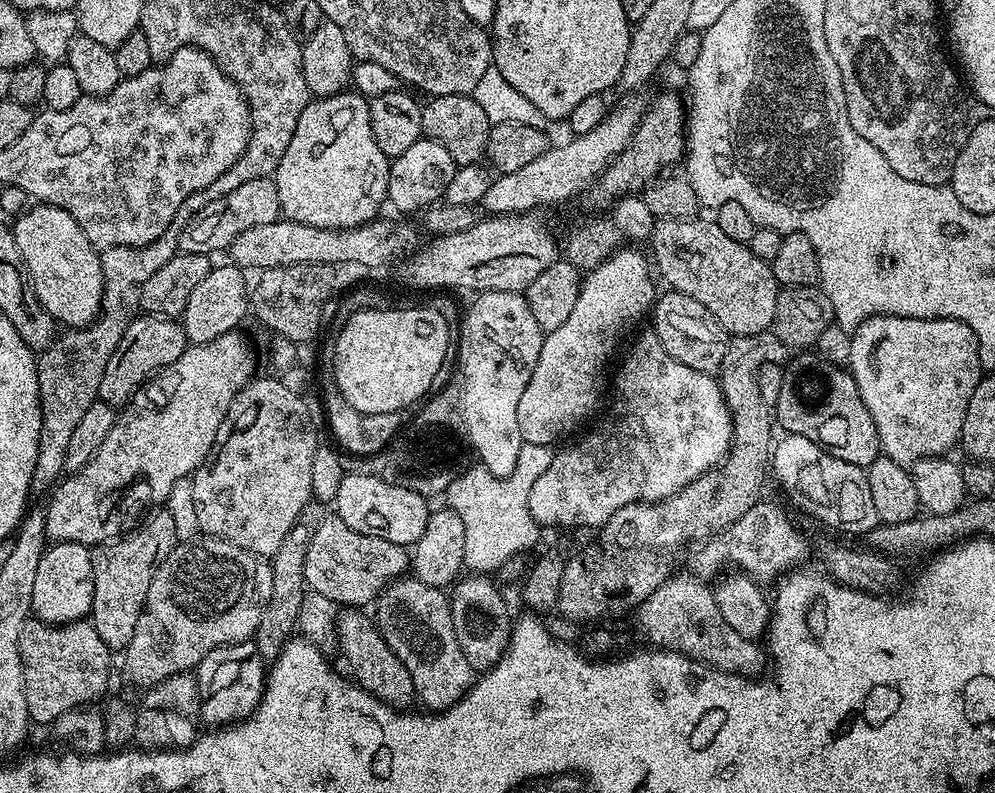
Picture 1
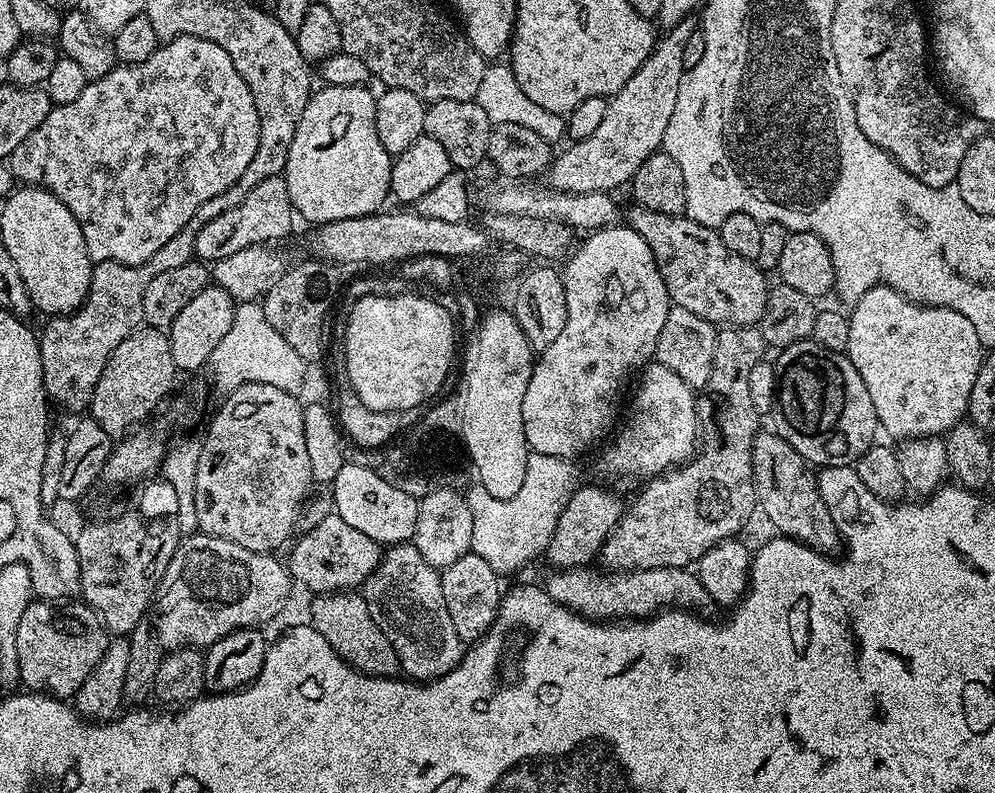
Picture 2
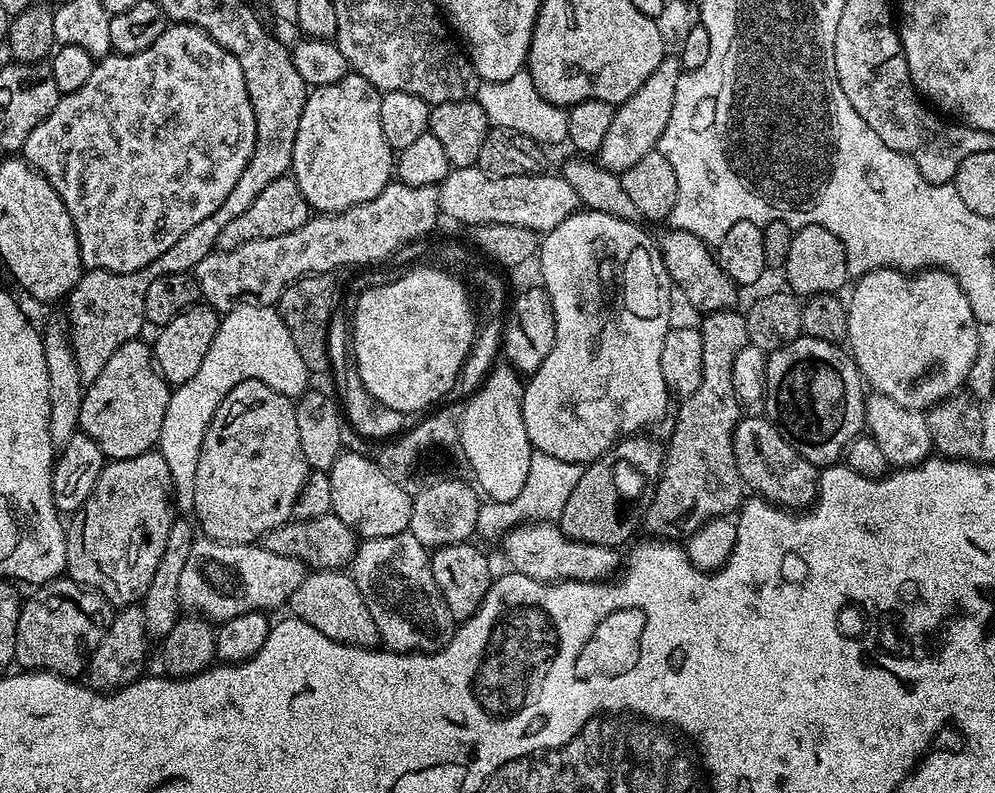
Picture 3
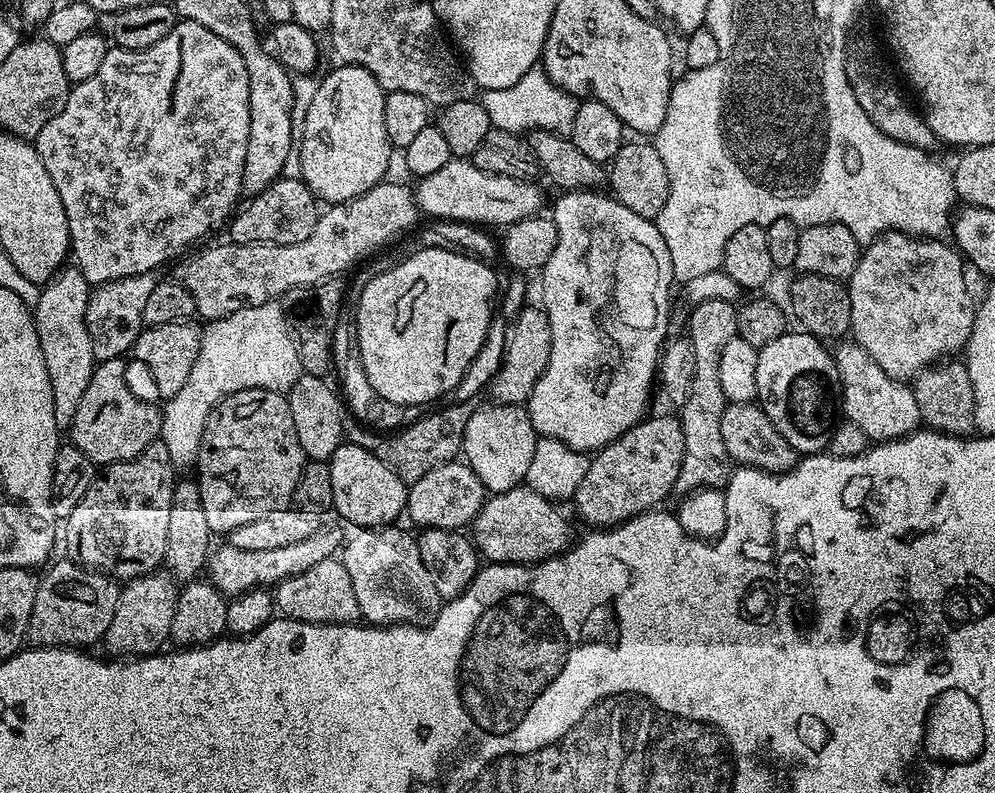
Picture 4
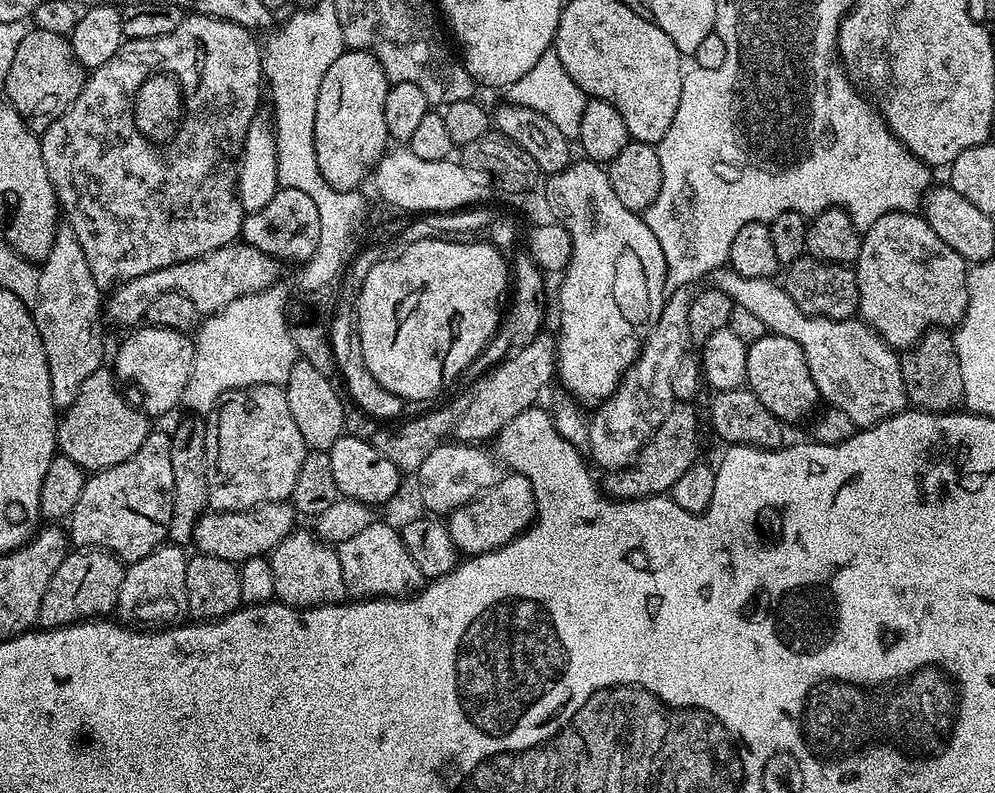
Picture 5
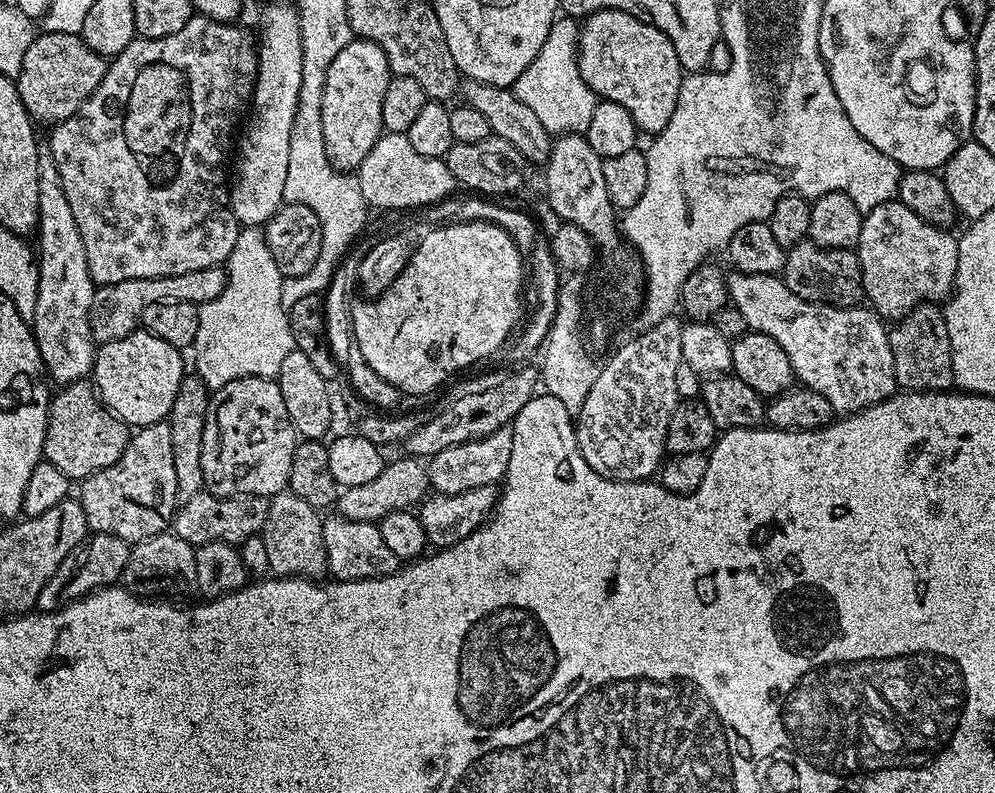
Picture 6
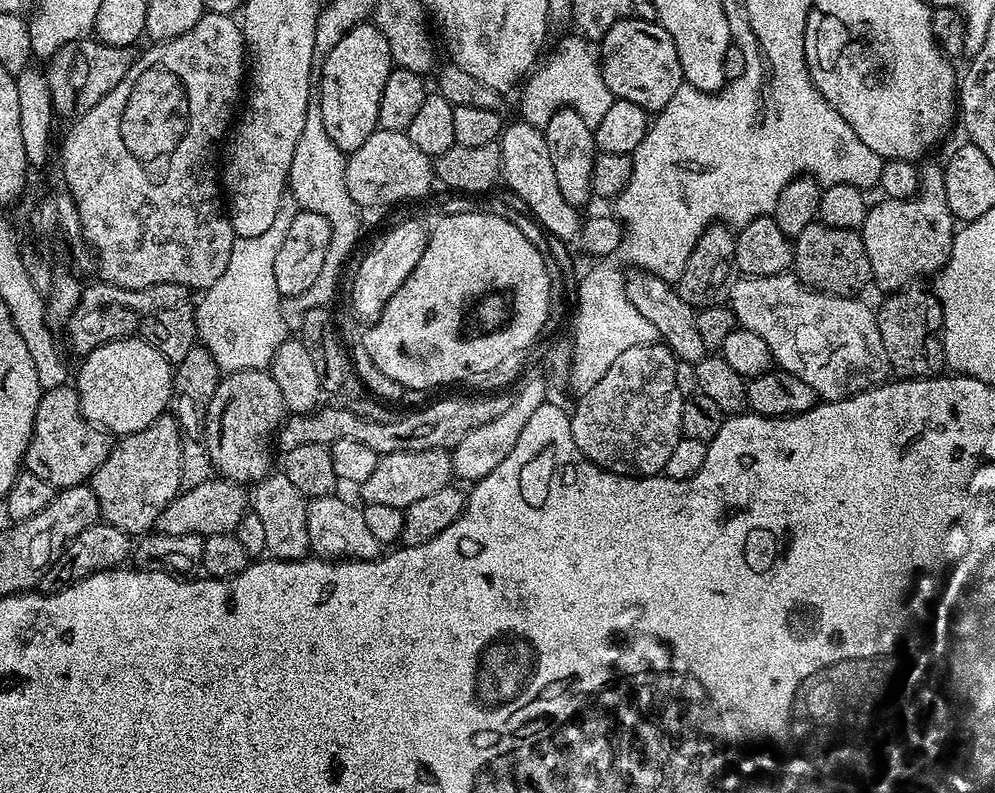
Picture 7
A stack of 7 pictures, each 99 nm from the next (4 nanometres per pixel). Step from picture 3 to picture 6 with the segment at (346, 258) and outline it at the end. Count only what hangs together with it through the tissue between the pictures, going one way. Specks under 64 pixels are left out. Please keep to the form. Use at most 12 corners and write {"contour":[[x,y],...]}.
{"contour":[[223,267],[102,284],[90,302],[97,345],[137,331],[154,302],[202,305]]}

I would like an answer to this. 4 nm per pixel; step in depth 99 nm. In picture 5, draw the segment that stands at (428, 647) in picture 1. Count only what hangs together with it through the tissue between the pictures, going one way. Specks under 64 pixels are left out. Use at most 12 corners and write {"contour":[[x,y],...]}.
{"contour":[[374,522],[337,548],[348,596],[407,598],[426,577]]}

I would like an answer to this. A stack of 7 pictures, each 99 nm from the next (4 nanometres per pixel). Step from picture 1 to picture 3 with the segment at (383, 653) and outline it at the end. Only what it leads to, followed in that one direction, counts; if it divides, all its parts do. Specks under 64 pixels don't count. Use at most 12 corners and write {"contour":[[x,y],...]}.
{"contour":[[312,570],[287,611],[326,638],[381,643],[344,570]]}

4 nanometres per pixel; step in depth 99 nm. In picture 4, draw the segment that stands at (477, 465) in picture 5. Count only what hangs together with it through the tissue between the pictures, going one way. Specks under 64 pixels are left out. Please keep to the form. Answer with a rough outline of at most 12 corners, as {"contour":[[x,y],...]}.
{"contour":[[459,459],[409,487],[406,516],[420,530],[464,530],[486,489]]}

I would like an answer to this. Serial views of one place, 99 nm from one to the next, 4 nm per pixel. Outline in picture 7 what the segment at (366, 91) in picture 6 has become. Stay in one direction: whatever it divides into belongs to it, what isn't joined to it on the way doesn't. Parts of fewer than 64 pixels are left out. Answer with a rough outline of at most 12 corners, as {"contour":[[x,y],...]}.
{"contour":[[375,24],[323,57],[326,134],[351,154],[377,131],[394,67]]}

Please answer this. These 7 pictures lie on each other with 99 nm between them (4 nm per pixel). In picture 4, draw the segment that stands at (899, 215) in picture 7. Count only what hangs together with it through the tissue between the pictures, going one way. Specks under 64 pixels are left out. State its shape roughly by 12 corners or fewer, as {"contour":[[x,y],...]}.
{"contour":[[886,232],[849,276],[851,339],[895,380],[967,345],[966,261]]}

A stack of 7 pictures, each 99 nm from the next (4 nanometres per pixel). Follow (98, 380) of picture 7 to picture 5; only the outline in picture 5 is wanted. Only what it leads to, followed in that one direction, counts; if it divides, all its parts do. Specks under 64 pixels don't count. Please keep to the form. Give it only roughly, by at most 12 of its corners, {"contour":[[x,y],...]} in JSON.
{"contour":[[140,326],[116,352],[149,417],[184,399],[189,333]]}

